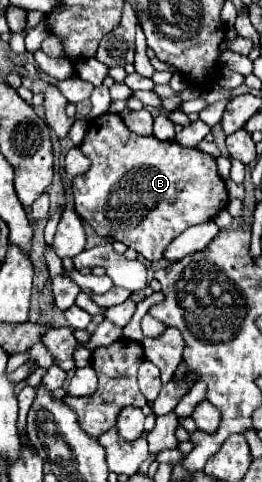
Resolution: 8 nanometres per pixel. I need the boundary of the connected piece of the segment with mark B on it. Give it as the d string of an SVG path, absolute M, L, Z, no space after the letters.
M105 113L93 119L79 147L91 159L91 169L73 181L75 211L95 229L97 235L125 243L147 261L159 261L165 247L175 237L193 225L211 221L229 201L225 183L217 175L215 157L199 151L197 147L191 149L181 147L175 141L159 141L153 135L137 135L117 113Z

